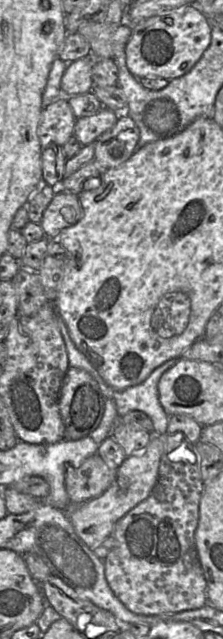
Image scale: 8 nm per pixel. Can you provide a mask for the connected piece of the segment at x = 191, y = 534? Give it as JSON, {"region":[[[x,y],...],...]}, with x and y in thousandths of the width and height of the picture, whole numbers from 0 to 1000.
{"region":[[[816,676],[740,681],[704,754],[677,773],[520,818],[498,837],[511,856],[462,875],[498,923],[587,958],[722,962],[928,945],[928,914],[874,848],[910,767],[879,696]]]}

